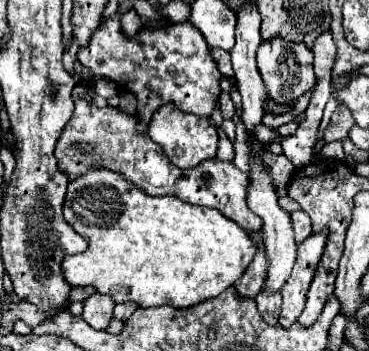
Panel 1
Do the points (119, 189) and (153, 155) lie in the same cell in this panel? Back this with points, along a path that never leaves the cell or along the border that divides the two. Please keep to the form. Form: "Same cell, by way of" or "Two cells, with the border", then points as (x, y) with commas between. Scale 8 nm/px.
Two cells, with the border (82, 176), (93, 170), (107, 169), (124, 176), (125, 180), (131, 181), (131, 184), (137, 185), (148, 195), (156, 197), (169, 196)

